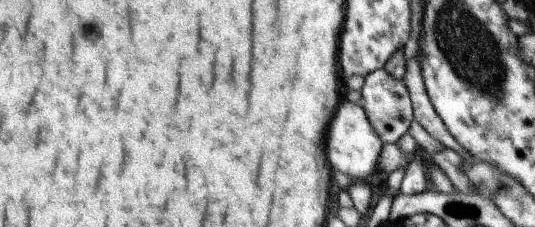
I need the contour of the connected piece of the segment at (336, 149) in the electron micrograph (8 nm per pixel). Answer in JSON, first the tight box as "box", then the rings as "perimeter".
{"box":[328,101,386,181],"perimeter":[[[351,101],[344,102],[328,134],[328,156],[332,158],[332,166],[353,178],[366,178],[370,181],[376,172],[380,172],[379,162],[382,161],[385,148],[386,143],[371,121],[366,106]]]}

